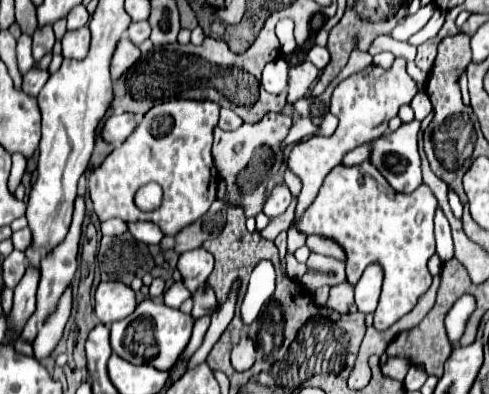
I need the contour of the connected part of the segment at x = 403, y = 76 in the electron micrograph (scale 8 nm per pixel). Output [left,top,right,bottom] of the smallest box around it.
[288,59,418,253]

